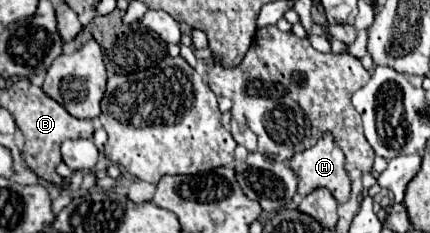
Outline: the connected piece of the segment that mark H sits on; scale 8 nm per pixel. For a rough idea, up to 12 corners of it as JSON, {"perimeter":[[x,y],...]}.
{"perimeter":[[331,132],[295,154],[299,194],[349,200],[345,156]]}

